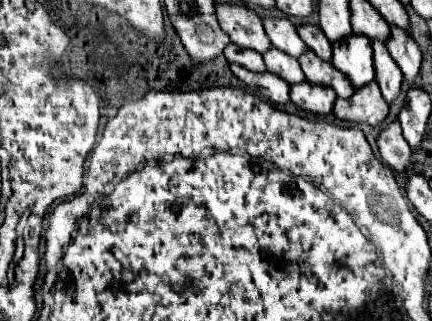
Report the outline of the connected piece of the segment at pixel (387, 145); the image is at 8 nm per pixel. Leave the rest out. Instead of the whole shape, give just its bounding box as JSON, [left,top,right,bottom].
[378,122,412,174]

